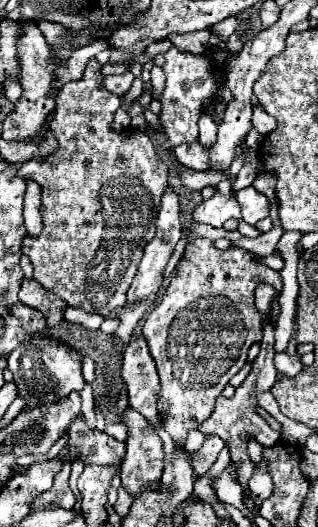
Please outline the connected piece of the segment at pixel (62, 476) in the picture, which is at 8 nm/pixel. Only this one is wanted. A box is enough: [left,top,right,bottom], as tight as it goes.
[31,460,75,510]

